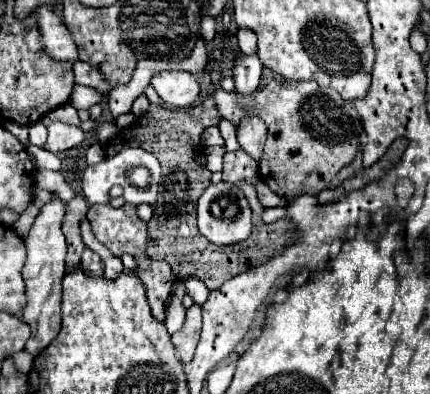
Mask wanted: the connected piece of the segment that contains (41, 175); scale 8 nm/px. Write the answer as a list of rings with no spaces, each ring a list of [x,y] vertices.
[[[37,171],[35,175],[35,187],[47,189],[51,193],[57,193],[65,203],[69,203],[77,193],[71,189],[71,185],[63,179],[59,171]]]

